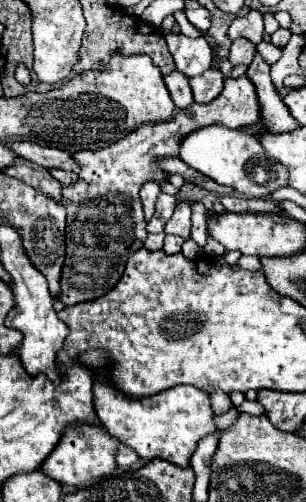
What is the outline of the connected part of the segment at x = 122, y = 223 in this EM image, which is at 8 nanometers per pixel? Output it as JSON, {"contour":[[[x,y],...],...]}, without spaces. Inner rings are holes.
{"contour":[[[247,76],[241,78],[225,78],[225,88],[223,92],[211,102],[211,104],[197,104],[193,102],[189,108],[179,110],[171,120],[167,122],[159,122],[159,124],[149,124],[149,126],[141,126],[139,130],[127,134],[125,138],[121,138],[119,142],[101,148],[101,150],[81,150],[73,154],[75,164],[79,166],[79,174],[77,174],[77,182],[63,186],[61,190],[61,198],[63,198],[63,206],[67,210],[67,258],[65,258],[65,268],[61,274],[61,296],[59,300],[65,306],[75,306],[81,302],[89,302],[95,298],[105,296],[109,290],[115,288],[115,284],[121,280],[127,258],[137,252],[139,248],[143,248],[143,242],[147,238],[147,222],[143,218],[143,206],[141,206],[141,198],[139,198],[139,190],[145,182],[165,182],[169,180],[169,176],[159,168],[159,160],[161,158],[169,158],[169,156],[179,156],[179,144],[185,136],[189,136],[191,132],[211,126],[211,124],[221,124],[225,128],[237,130],[237,128],[245,128],[251,124],[259,122],[259,110],[257,110],[257,96],[253,90],[253,84],[249,82]],[[73,252],[97,252],[97,260],[73,260]]]}

